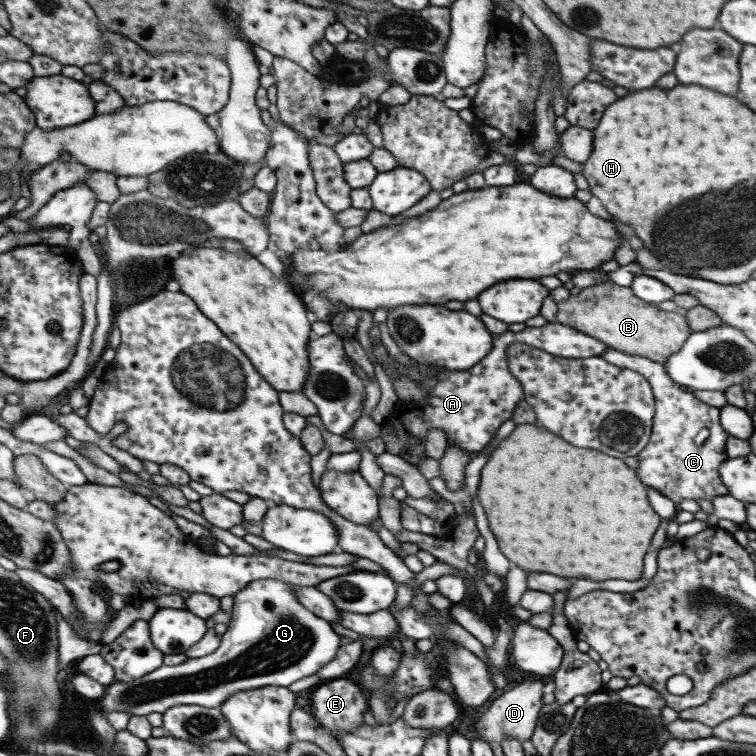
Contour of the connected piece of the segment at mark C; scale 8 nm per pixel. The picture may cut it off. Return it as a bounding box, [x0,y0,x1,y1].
[600,347,728,505]

